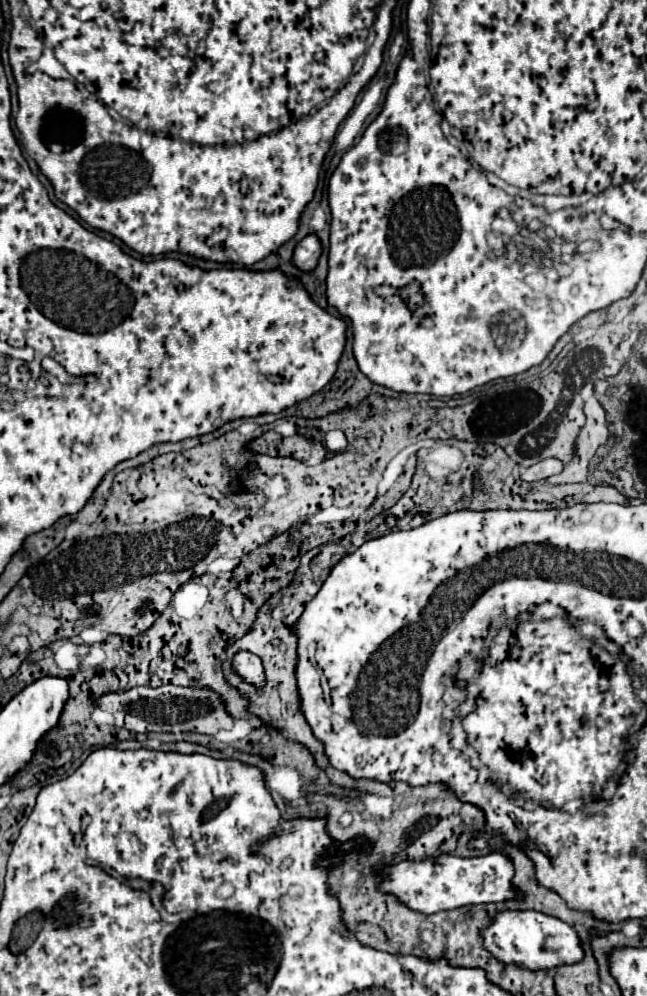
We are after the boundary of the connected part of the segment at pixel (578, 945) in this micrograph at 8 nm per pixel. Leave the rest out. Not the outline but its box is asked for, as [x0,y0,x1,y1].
[480,910,584,970]

